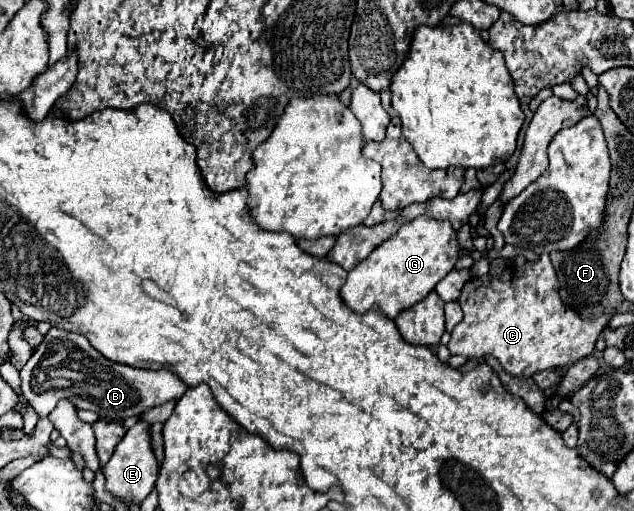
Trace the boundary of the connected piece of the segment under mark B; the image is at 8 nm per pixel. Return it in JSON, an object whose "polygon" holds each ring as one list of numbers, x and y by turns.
{"polygon":[[51,327,43,343,21,369,21,379,23,395,35,407,39,417,47,417,59,399,71,399,79,409,95,411,101,419,117,423,123,423,133,415,139,417,147,409,163,405,171,399,181,399,187,391,187,385,183,385,181,379,167,369,149,371,113,363,95,351,83,335,57,327]]}

